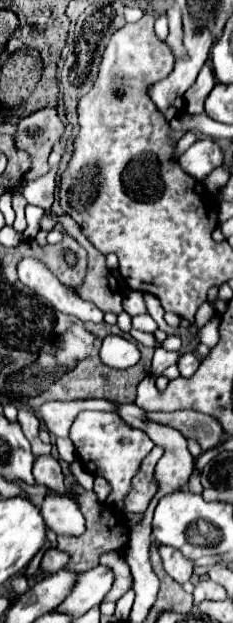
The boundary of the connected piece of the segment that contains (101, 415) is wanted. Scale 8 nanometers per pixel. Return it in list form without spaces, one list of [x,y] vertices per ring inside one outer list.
[[[81,411],[71,427],[71,441],[75,443],[79,463],[83,463],[89,473],[101,475],[109,481],[113,491],[109,493],[105,503],[111,505],[117,513],[121,513],[125,497],[133,489],[133,477],[139,473],[141,461],[149,455],[155,443],[149,439],[147,433],[127,427],[111,411]]]

